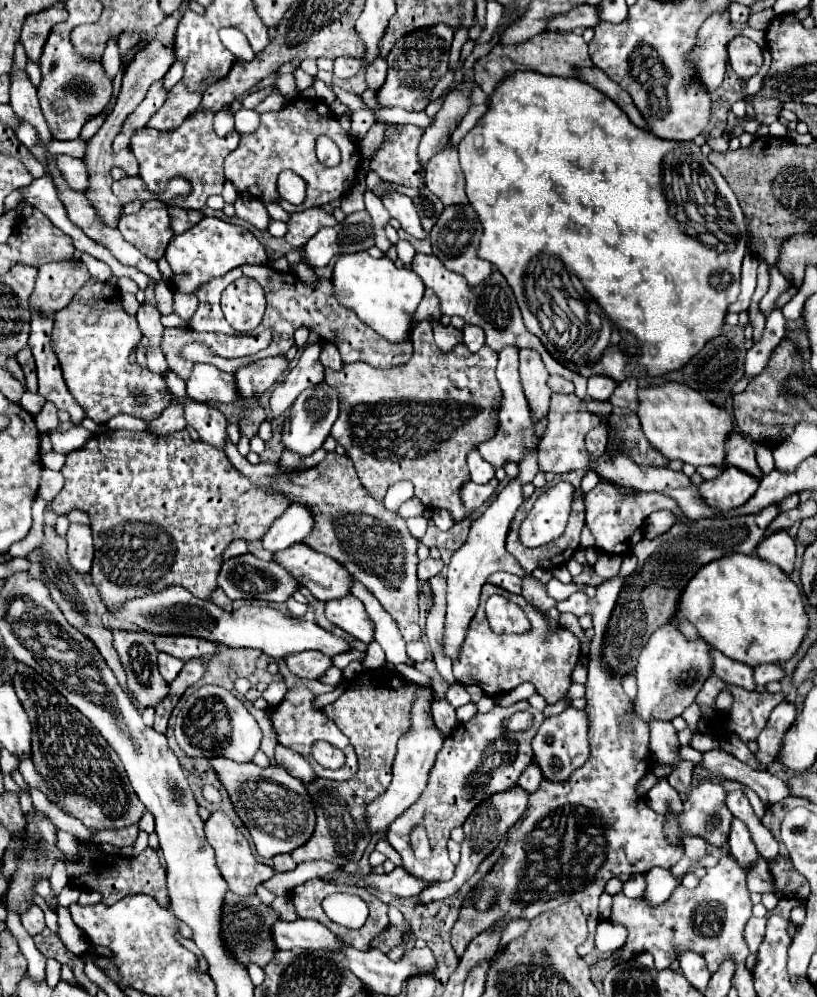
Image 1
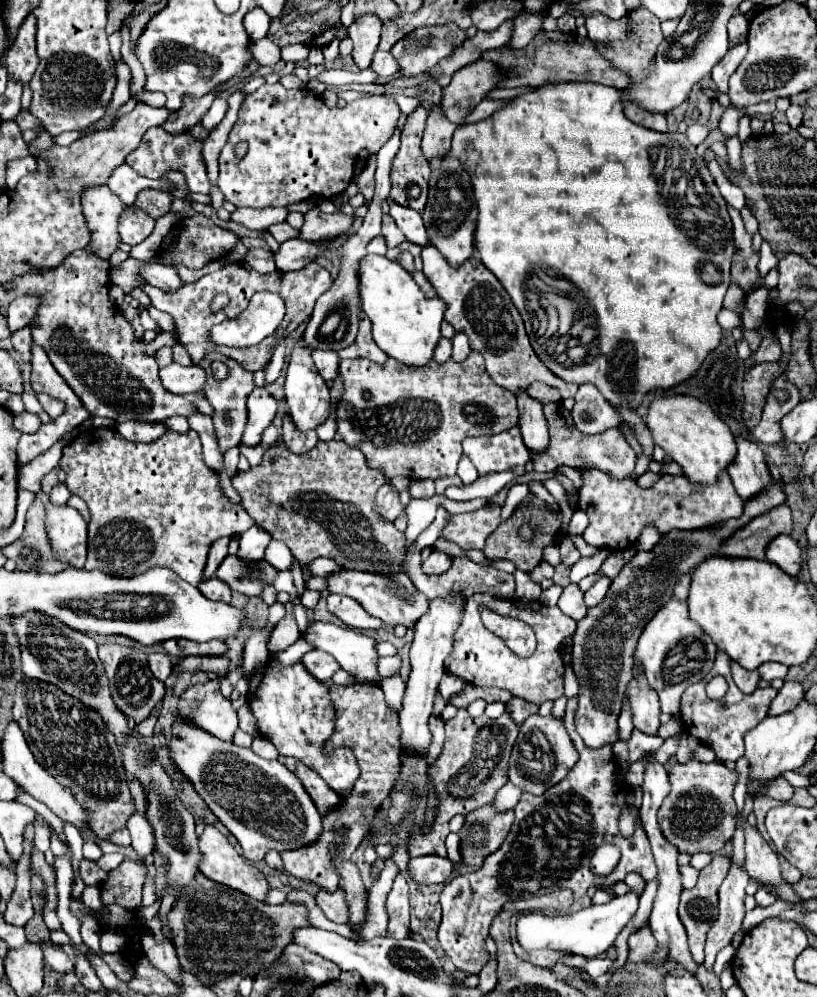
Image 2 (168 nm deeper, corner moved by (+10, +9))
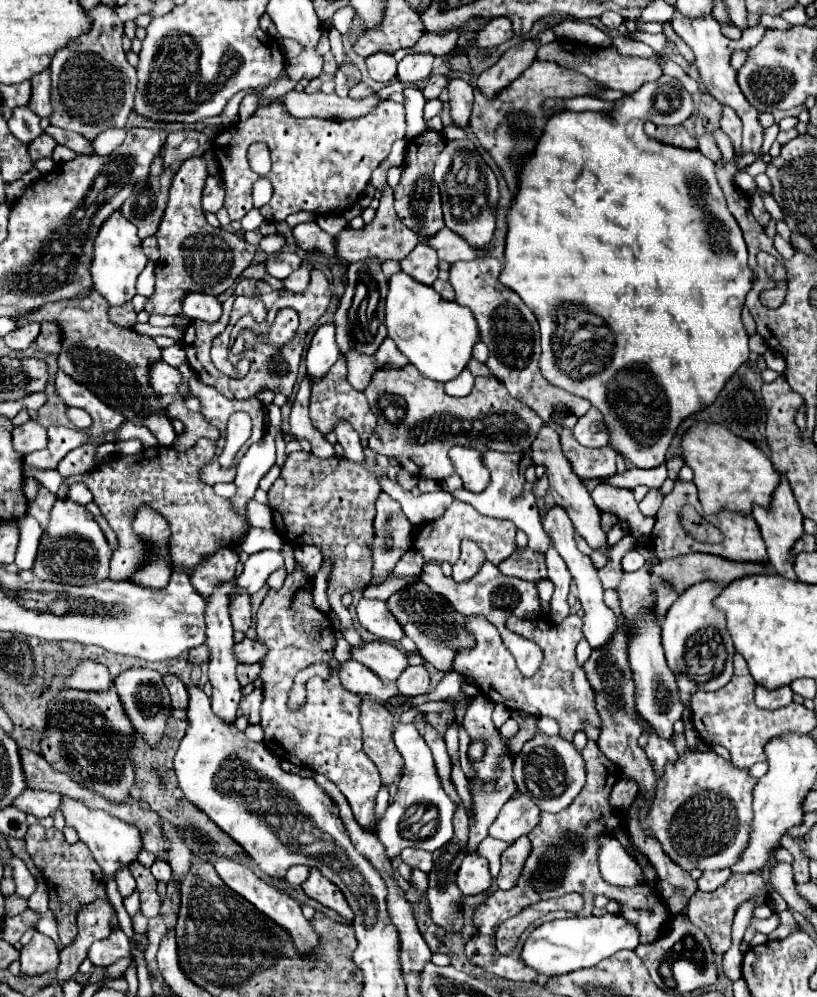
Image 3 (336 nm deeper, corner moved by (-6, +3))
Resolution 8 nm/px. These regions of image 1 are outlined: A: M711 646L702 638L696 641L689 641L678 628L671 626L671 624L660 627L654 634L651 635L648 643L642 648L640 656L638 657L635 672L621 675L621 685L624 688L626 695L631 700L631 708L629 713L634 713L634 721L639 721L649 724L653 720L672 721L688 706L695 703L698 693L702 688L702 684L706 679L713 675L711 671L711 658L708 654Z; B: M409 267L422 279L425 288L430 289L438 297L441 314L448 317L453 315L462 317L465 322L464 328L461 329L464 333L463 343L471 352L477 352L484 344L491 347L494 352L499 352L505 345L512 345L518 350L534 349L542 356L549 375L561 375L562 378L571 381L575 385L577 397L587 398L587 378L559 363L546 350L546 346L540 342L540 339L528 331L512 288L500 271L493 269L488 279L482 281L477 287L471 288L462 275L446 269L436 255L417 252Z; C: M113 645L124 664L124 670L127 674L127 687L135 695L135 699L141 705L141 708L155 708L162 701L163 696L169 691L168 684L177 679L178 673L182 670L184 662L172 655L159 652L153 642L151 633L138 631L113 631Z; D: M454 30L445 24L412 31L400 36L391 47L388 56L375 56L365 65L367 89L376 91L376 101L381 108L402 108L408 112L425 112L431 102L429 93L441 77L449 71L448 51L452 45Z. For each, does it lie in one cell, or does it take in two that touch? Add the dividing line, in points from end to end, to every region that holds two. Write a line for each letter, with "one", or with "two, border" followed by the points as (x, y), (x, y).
A: two, border (635, 672), (636, 694), (632, 700)
B: two, border (465, 324), (476, 324), (485, 335), (485, 343)
C: two, border (159, 652), (156, 658), (158, 672), (168, 683)
D: two, border (385, 58), (386, 75), (377, 91)

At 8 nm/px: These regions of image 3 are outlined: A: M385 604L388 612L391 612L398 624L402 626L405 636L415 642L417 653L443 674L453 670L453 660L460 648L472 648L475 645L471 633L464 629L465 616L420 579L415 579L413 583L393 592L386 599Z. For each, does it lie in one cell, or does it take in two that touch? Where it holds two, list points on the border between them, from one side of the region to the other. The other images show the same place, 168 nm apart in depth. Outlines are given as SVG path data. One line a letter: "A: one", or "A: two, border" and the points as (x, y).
A: one

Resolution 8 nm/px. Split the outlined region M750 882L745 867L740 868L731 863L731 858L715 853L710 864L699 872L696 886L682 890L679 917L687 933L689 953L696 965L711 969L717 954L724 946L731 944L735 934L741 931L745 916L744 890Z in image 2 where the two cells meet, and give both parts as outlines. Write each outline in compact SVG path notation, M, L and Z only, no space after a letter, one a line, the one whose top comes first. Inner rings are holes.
M715 853L712 861L699 872L696 886L690 889L683 889L679 903L679 917L684 924L687 933L687 943L692 961L698 966L704 965L705 960L705 940L707 932L711 929L713 922L717 918L717 895L722 881L727 878L731 869L731 858Z
M731 863L727 878L722 881L718 890L717 918L707 932L704 967L711 969L717 954L724 946L731 944L735 934L741 931L742 919L745 916L744 890L750 882L751 878L745 873L745 867L740 868Z

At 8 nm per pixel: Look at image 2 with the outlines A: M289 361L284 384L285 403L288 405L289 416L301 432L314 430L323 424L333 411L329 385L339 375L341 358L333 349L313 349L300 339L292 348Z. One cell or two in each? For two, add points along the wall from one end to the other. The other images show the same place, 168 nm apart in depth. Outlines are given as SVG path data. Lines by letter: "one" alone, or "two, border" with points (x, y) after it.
A: two, border (313, 349), (310, 355), (315, 368), (319, 375), (329, 384)

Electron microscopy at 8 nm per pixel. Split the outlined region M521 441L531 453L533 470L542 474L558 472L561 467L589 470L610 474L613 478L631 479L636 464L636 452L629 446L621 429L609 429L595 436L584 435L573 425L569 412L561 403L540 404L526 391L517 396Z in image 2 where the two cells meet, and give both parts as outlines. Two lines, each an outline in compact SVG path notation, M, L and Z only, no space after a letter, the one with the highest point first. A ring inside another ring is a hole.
M526 391L517 396L521 441L532 456L543 454L550 445L547 420L544 417L543 404L537 402Z
M561 403L543 405L544 417L547 420L550 445L543 454L532 456L533 470L542 474L558 472L561 467L589 470L610 474L613 478L631 479L636 464L636 452L629 446L621 429L609 429L595 436L584 435L573 425L569 412Z

